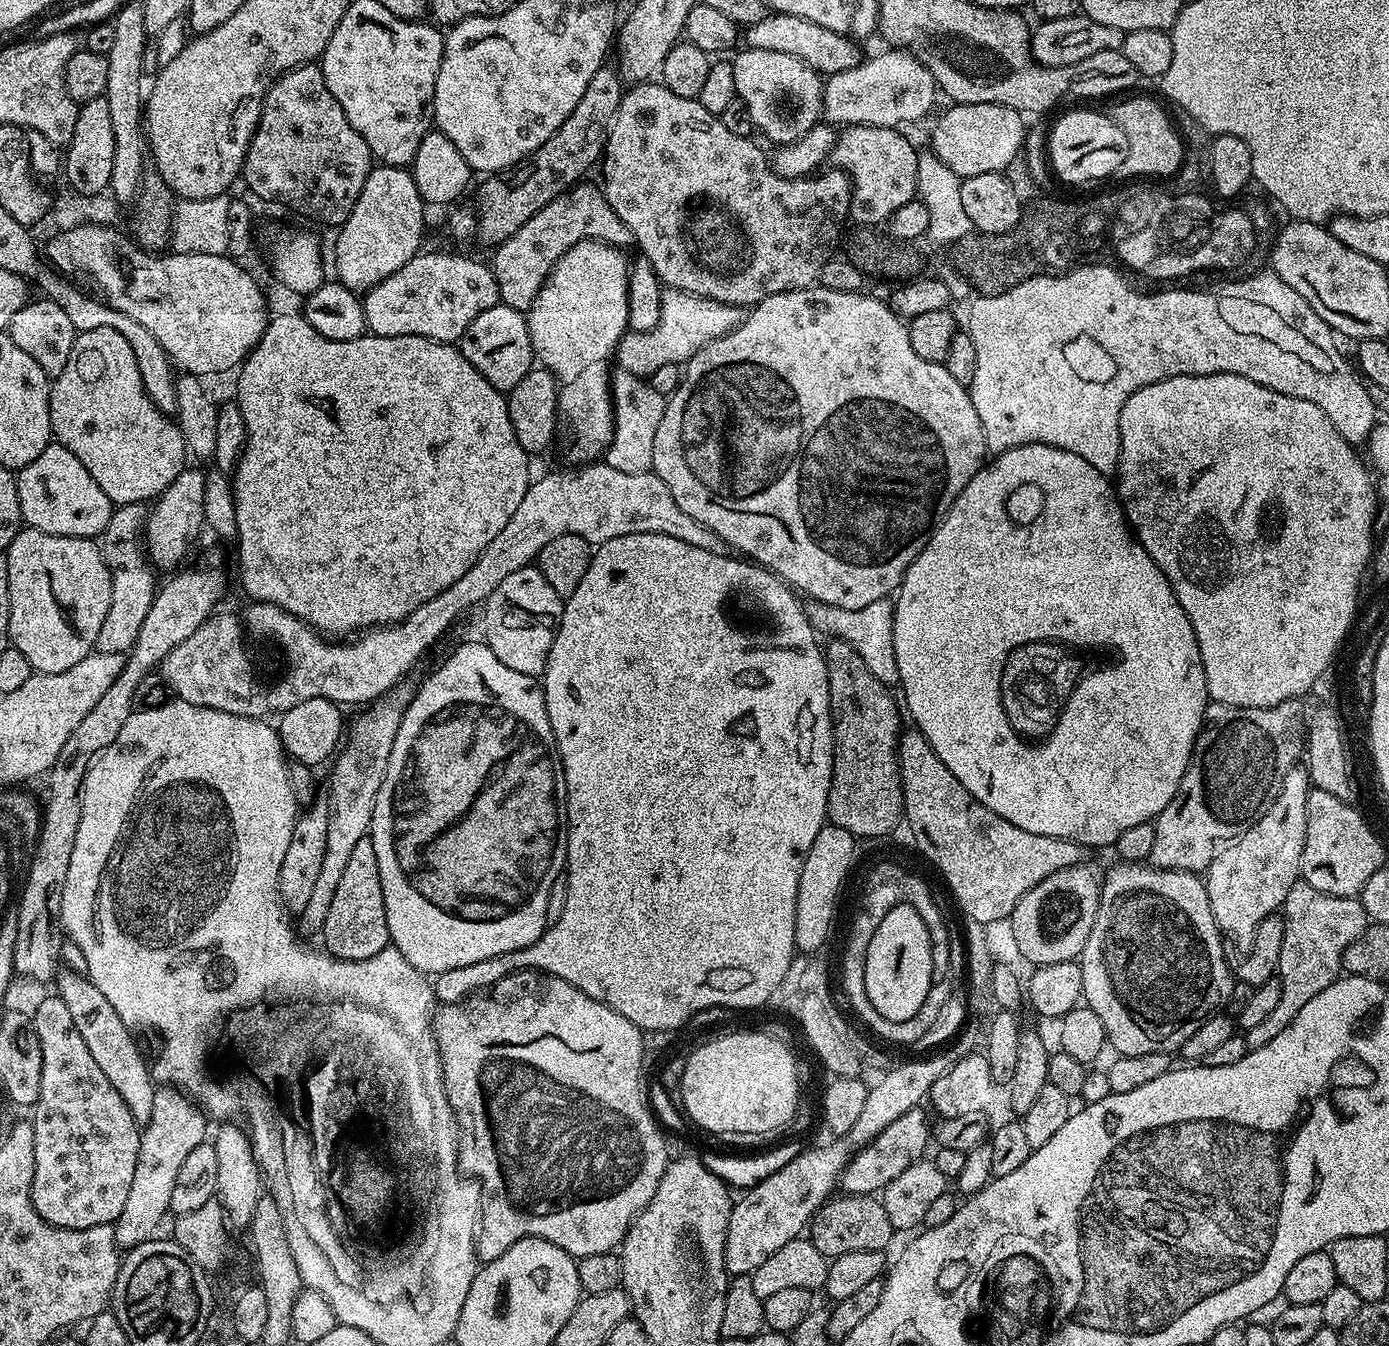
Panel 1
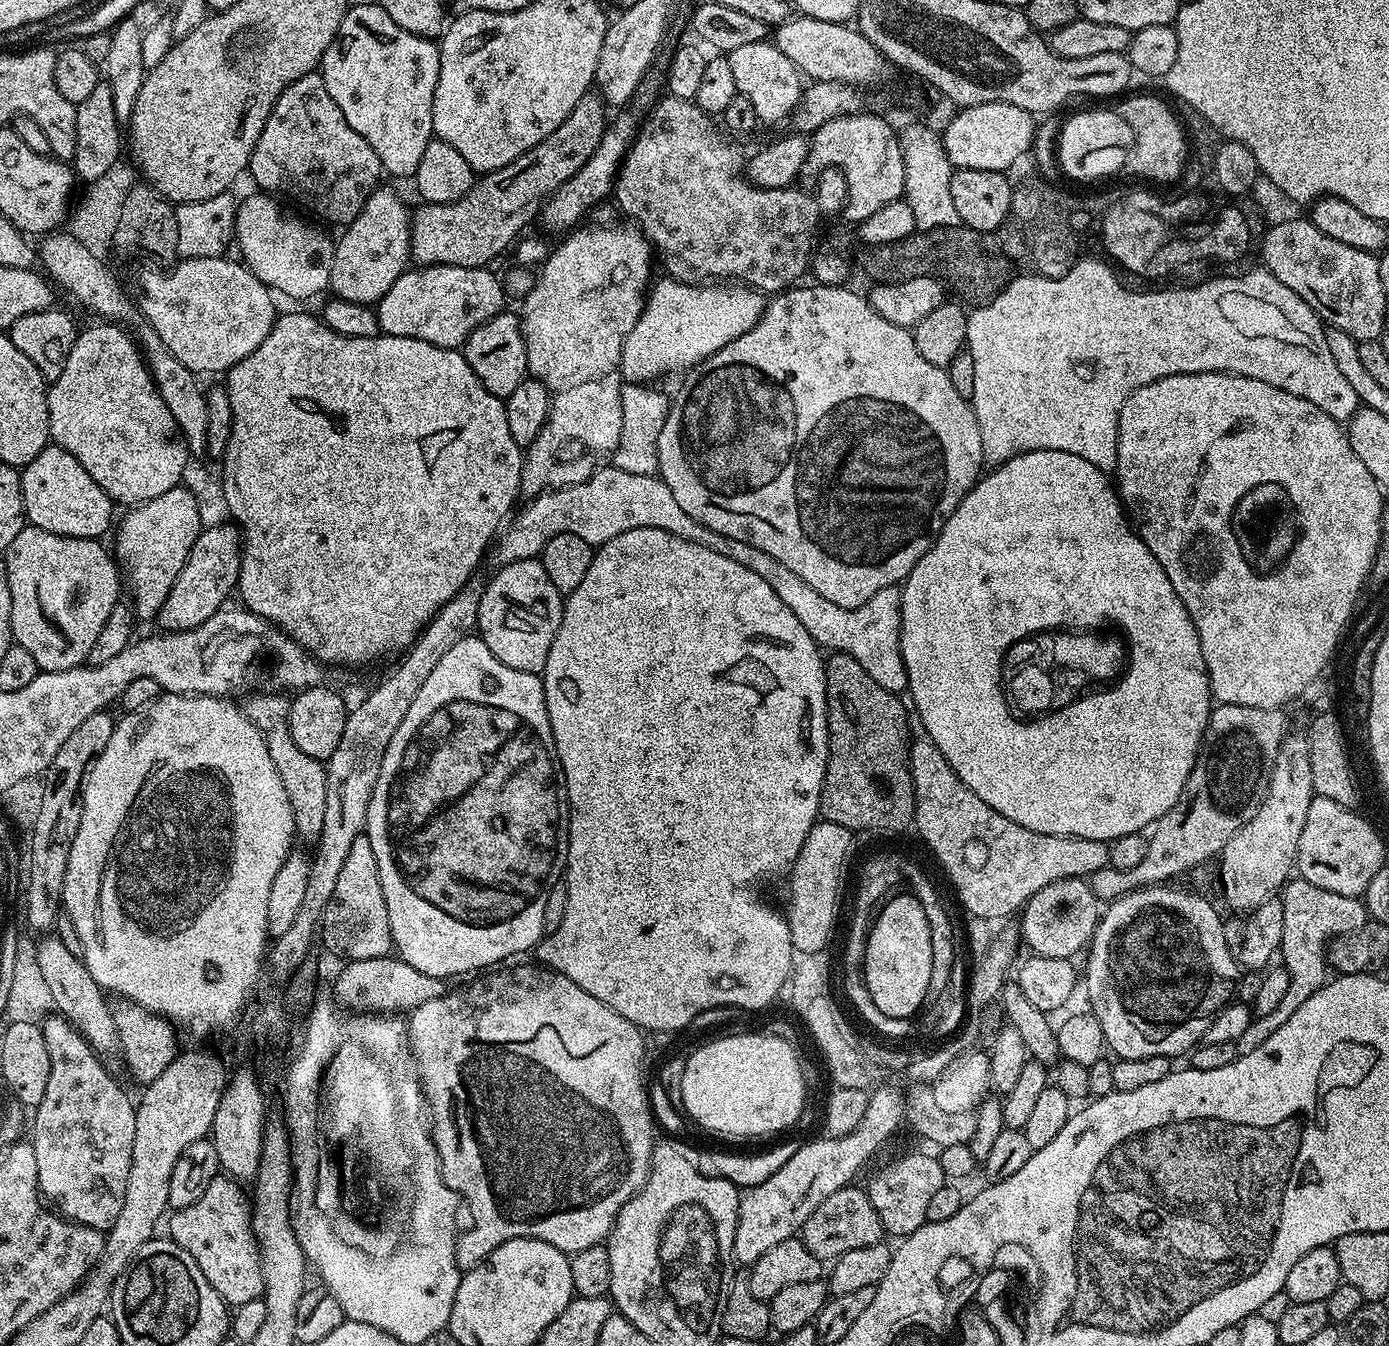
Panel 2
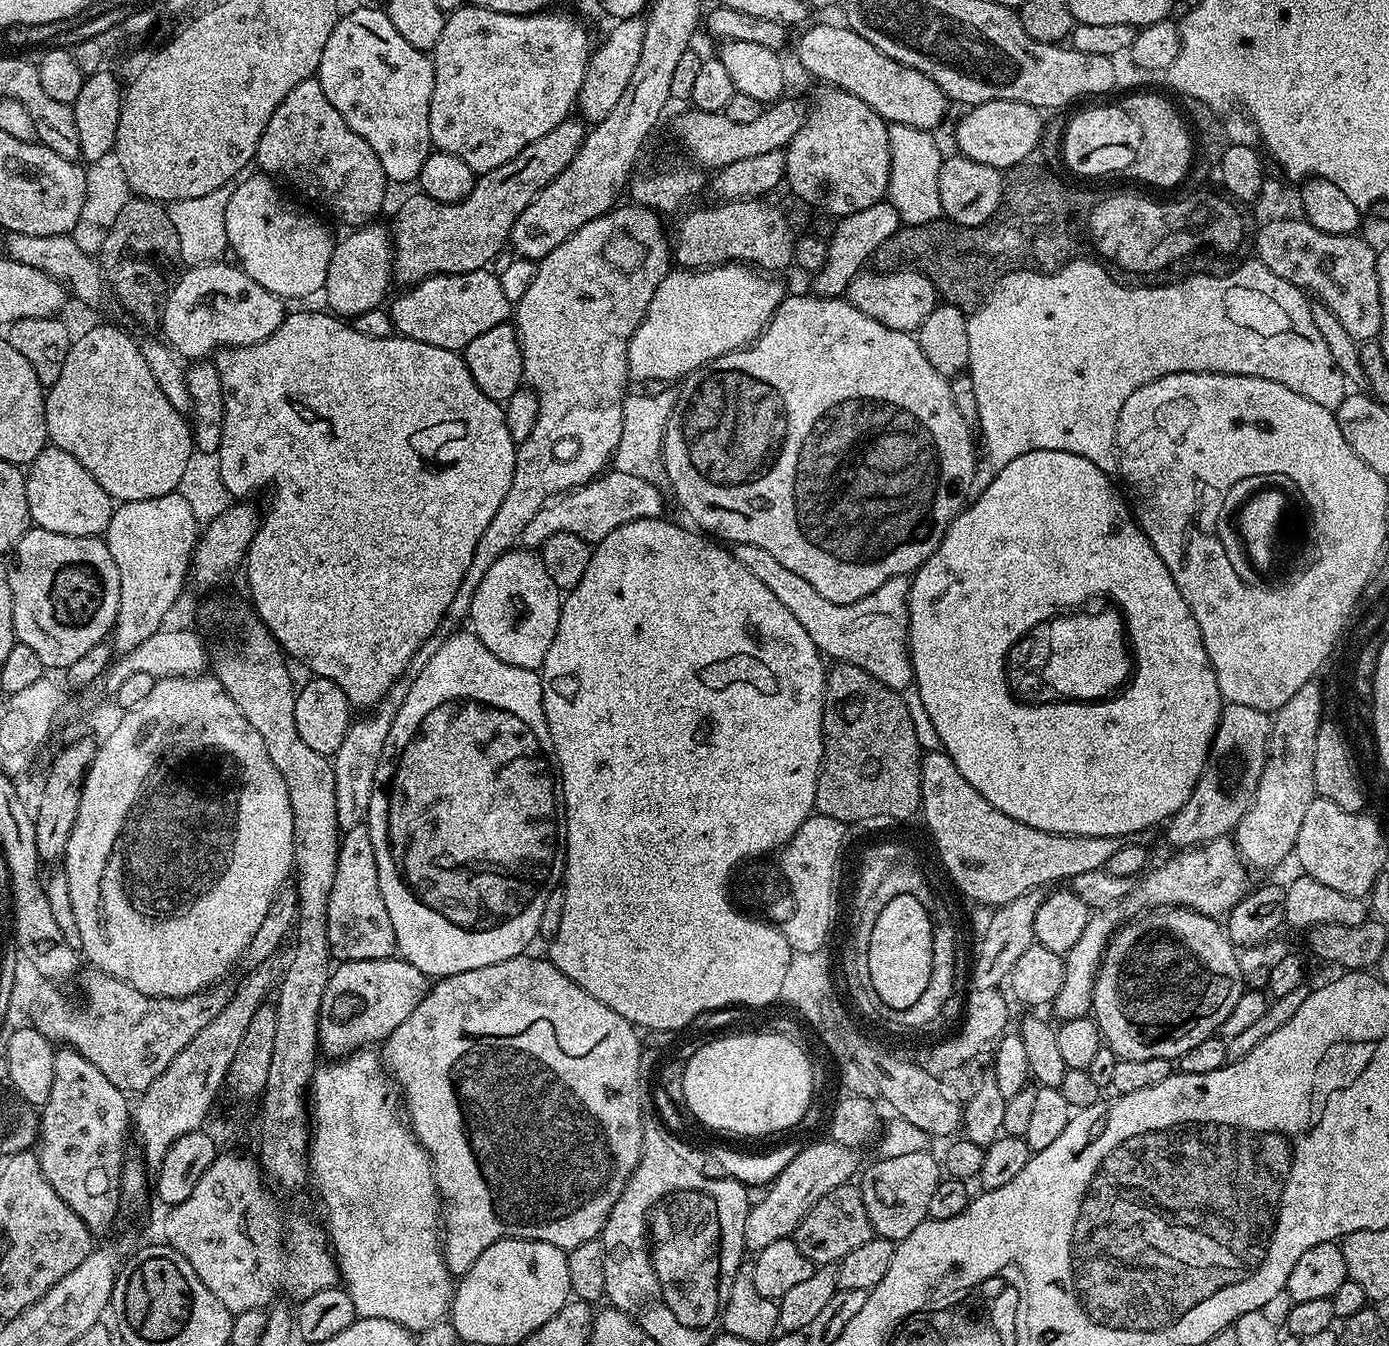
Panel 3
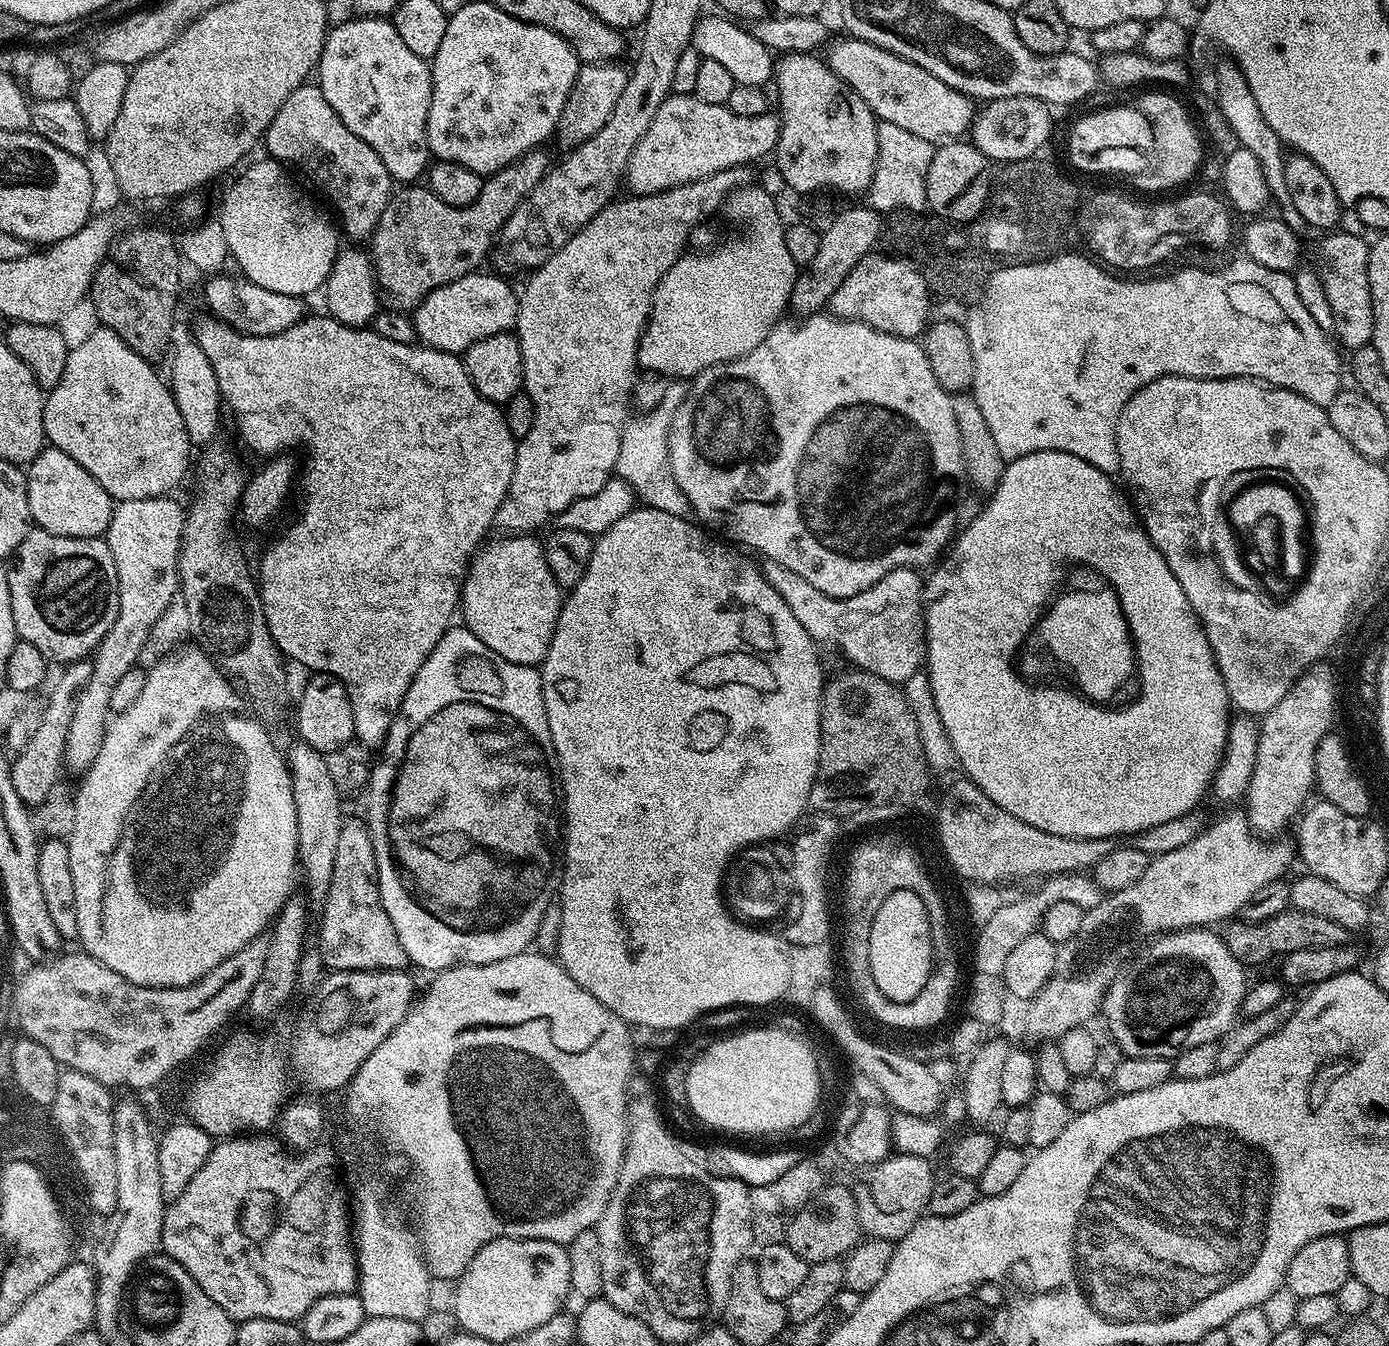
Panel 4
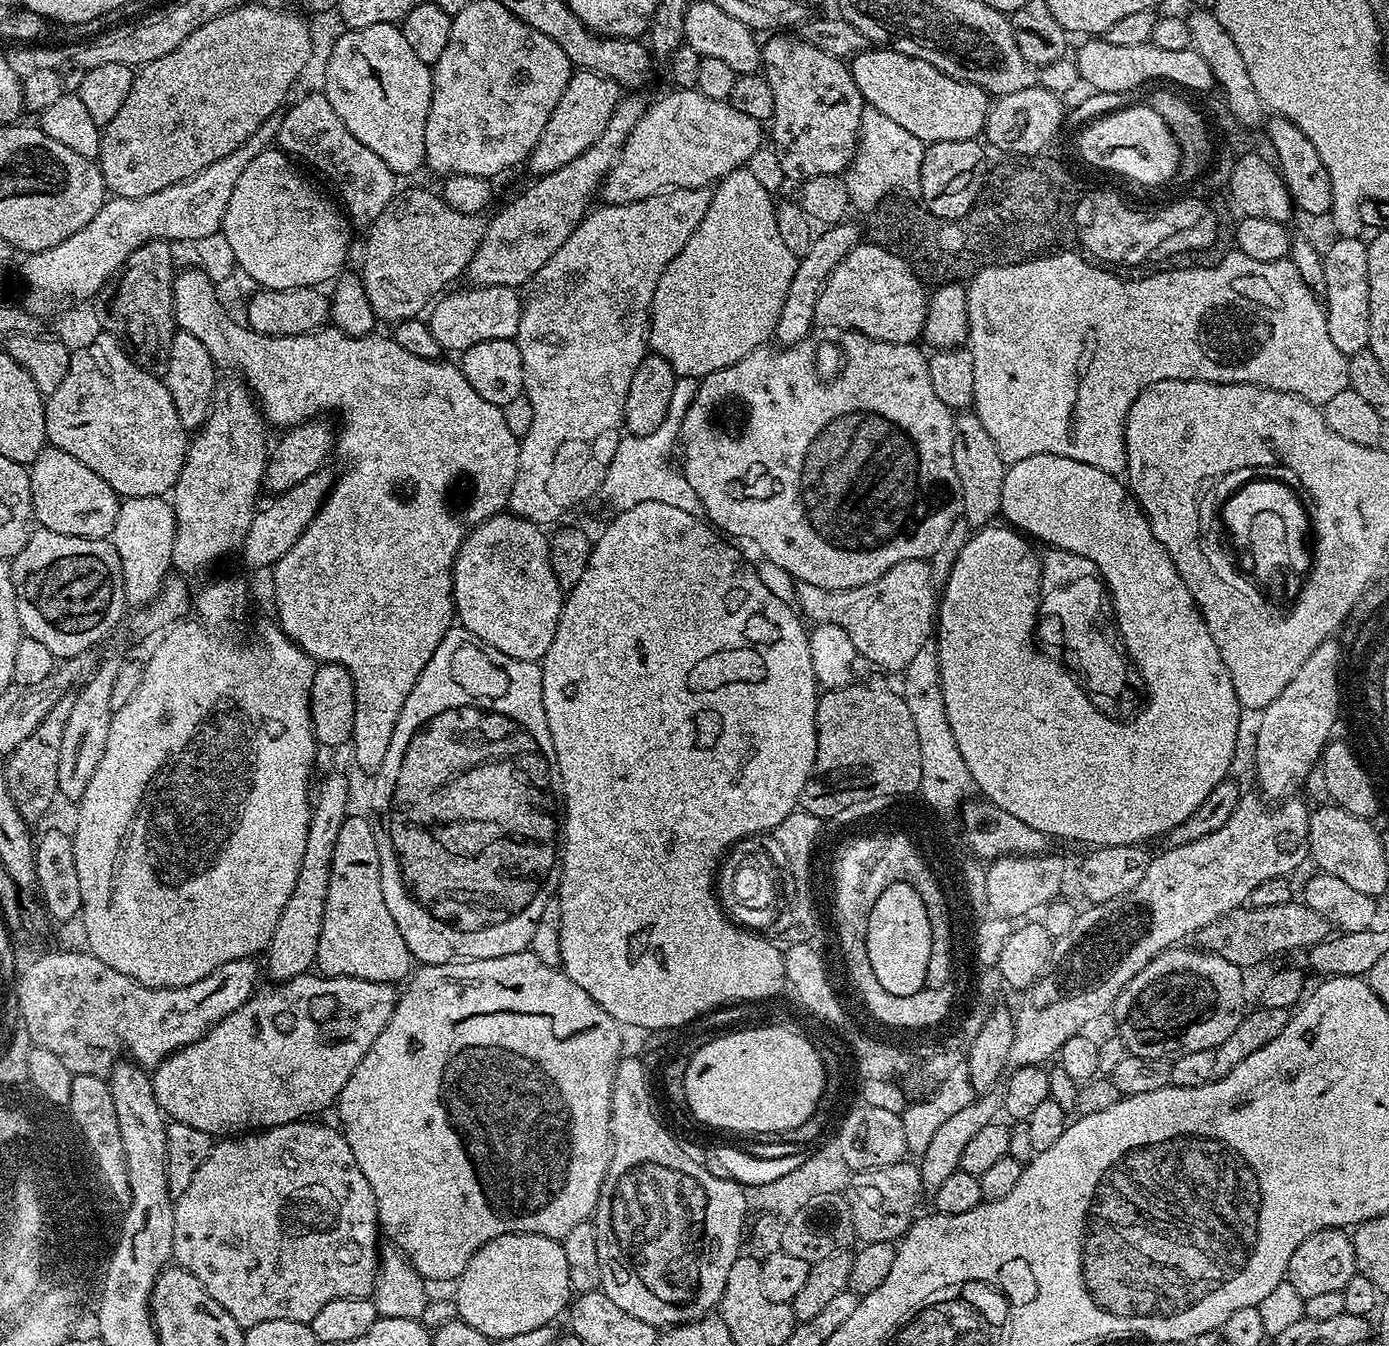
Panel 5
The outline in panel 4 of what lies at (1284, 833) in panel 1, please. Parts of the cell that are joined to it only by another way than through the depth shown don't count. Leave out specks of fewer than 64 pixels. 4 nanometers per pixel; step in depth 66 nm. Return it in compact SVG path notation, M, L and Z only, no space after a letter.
M1319 669L1312 672L1307 679L1301 680L1299 687L1288 696L1283 703L1278 702L1274 710L1264 713L1258 727L1258 754L1254 758L1254 774L1248 783L1246 803L1246 815L1248 827L1261 838L1276 838L1288 823L1295 821L1303 813L1309 803L1308 795L1313 795L1316 775L1314 774L1314 758L1318 750L1318 742L1322 742L1326 734L1326 726L1329 725L1329 715L1333 713L1332 687L1329 683L1327 672Z

